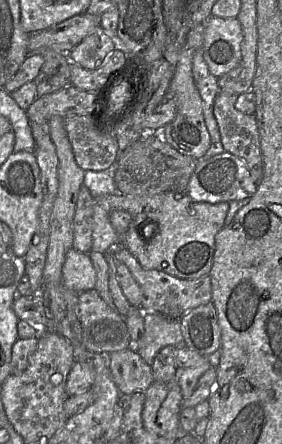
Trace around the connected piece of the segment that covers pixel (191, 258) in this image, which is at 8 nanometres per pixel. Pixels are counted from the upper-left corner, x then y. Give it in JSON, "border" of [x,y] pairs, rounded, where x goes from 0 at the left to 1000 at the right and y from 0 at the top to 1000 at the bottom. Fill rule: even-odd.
{"border":[[[606,430],[539,441],[379,439],[337,450],[326,565],[372,572],[436,554],[518,608],[564,608],[642,628],[699,628],[741,617],[755,595],[762,532],[794,511],[812,455],[699,455],[663,432]],[[404,473],[447,475],[468,489],[433,552],[390,500],[390,482]],[[500,493],[543,498],[507,520],[507,534],[486,518]],[[539,509],[553,509],[553,518],[539,520]]]}

